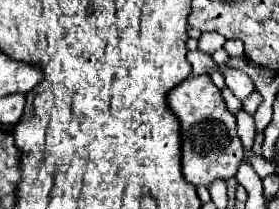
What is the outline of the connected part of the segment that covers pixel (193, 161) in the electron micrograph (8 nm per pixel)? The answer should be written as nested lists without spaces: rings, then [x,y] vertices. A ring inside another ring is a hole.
[[[208,74],[188,78],[174,86],[166,96],[168,108],[180,122],[180,136],[184,136],[182,144],[182,174],[192,186],[206,186],[218,178],[232,178],[242,160],[242,144],[236,134],[236,118],[226,108],[226,102],[220,90],[214,86]]]

